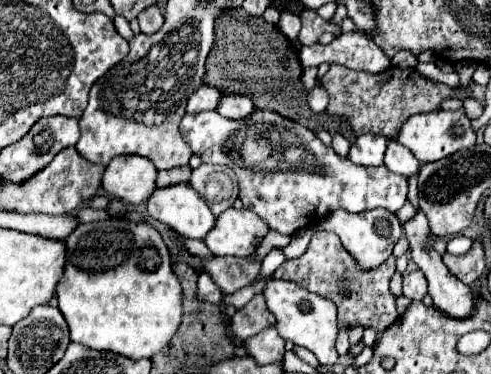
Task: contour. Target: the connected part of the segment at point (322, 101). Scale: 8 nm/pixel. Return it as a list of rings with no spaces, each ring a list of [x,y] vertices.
[[[317,83],[315,89],[311,89],[309,95],[307,95],[307,103],[309,103],[309,109],[311,109],[315,115],[319,115],[319,113],[323,113],[323,111],[327,109],[329,95],[327,95],[327,91]]]

